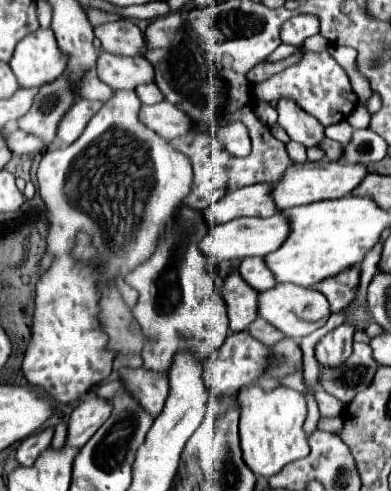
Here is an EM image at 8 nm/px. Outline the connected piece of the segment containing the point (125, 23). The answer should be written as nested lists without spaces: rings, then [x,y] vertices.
[[[128,19],[102,23],[102,25],[94,27],[94,35],[102,41],[102,49],[110,51],[110,53],[136,57],[136,55],[142,55],[142,51],[144,51],[144,35]]]

